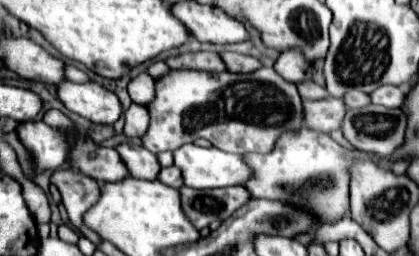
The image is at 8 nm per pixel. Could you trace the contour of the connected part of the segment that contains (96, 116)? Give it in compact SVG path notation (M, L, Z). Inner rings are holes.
M64 82L64 86L58 86L58 98L64 102L68 110L96 124L112 126L114 122L124 118L126 112L118 96L96 82L88 84Z

